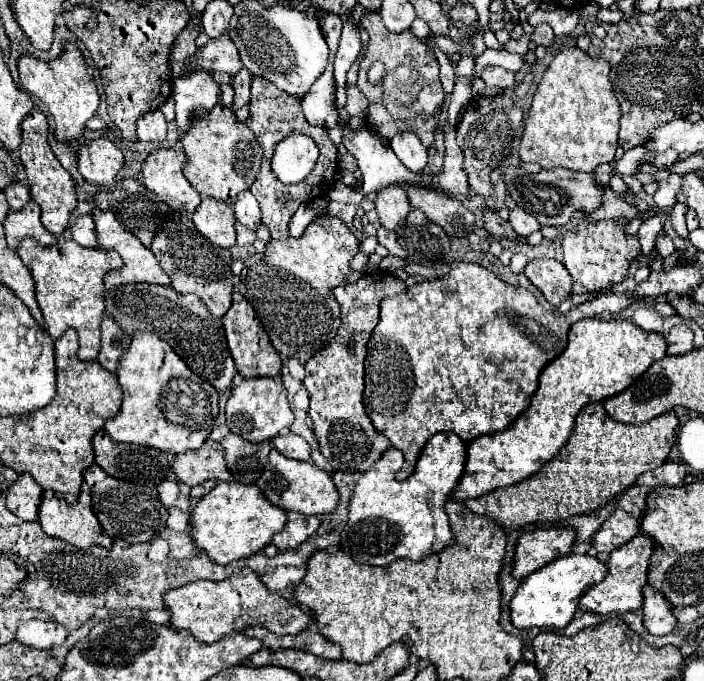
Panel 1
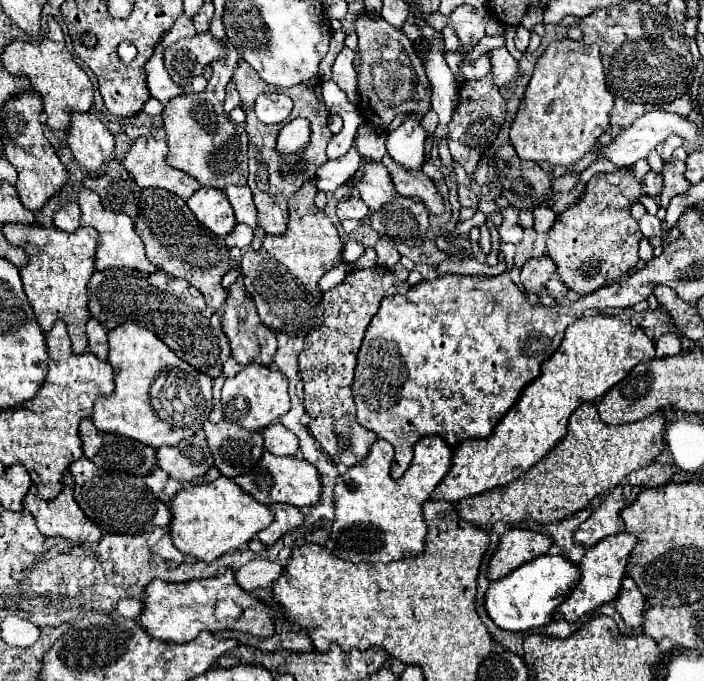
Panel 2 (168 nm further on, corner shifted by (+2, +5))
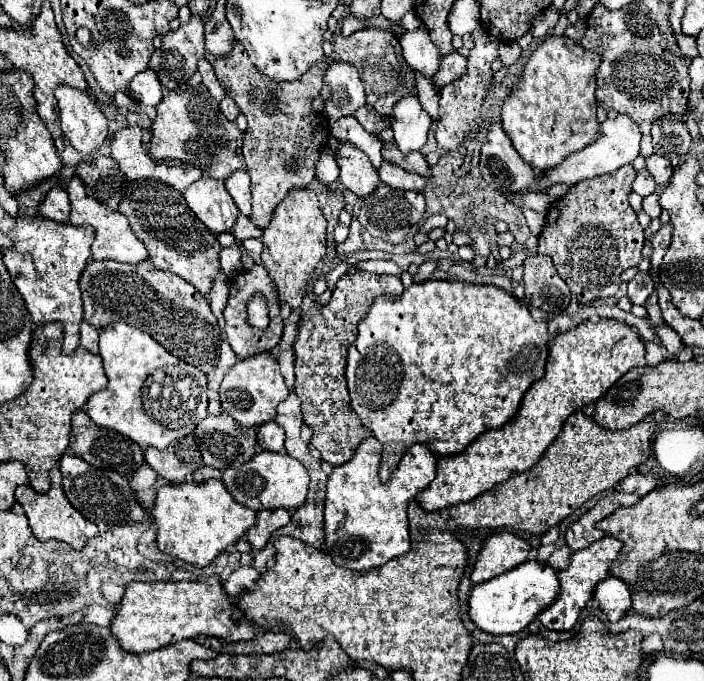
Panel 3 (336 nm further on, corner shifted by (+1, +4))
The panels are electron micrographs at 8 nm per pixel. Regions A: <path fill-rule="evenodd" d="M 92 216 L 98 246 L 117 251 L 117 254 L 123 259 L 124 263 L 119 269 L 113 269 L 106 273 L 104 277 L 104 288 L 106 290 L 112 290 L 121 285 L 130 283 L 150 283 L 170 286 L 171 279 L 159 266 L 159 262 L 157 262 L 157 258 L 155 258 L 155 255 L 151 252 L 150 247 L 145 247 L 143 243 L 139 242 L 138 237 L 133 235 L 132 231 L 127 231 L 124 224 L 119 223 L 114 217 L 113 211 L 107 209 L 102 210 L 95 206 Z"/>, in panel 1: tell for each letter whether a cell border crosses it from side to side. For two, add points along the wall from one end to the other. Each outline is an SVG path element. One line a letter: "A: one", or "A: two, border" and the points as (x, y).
A: one

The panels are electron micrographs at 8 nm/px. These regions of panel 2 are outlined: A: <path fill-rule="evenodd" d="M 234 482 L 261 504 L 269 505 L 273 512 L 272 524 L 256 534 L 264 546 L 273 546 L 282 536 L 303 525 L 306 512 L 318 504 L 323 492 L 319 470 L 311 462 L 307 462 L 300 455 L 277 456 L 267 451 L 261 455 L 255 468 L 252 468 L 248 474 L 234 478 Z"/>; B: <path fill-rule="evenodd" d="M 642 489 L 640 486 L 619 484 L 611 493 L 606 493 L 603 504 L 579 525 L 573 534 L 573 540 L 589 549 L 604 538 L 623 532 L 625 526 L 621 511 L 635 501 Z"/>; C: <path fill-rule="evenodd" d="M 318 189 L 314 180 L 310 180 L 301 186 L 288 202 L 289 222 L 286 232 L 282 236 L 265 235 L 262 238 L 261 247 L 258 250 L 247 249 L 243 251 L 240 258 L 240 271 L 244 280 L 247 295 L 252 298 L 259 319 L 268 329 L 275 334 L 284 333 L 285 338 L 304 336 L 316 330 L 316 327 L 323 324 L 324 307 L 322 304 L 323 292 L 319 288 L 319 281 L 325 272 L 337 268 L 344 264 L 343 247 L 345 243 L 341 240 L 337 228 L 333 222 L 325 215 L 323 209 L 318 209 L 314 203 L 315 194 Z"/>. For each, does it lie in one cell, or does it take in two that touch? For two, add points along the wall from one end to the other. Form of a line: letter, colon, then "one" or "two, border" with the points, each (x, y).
A: two, border (269, 505), (272, 502), (287, 503), (305, 512)
B: one
C: one

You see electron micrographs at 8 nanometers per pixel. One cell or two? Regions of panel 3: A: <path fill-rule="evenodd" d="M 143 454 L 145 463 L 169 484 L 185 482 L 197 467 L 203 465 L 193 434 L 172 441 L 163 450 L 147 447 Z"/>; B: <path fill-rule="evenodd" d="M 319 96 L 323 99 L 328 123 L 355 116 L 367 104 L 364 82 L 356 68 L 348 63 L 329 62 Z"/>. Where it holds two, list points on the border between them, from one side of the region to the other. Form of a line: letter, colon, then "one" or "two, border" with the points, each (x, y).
A: one
B: one

